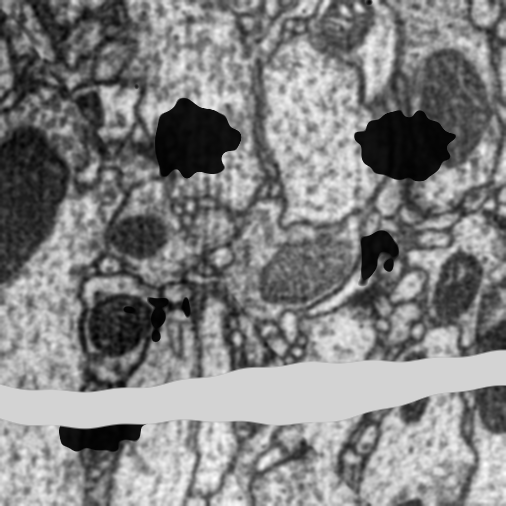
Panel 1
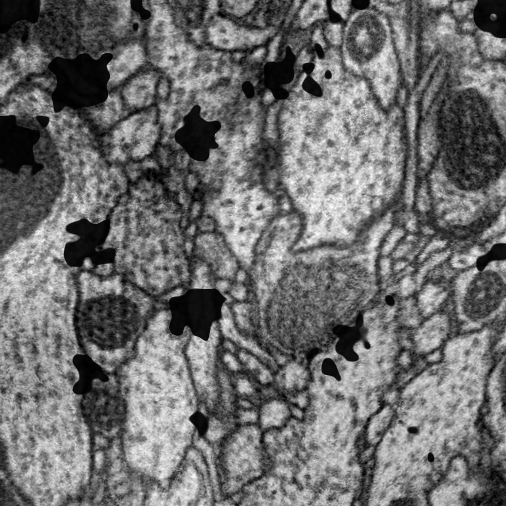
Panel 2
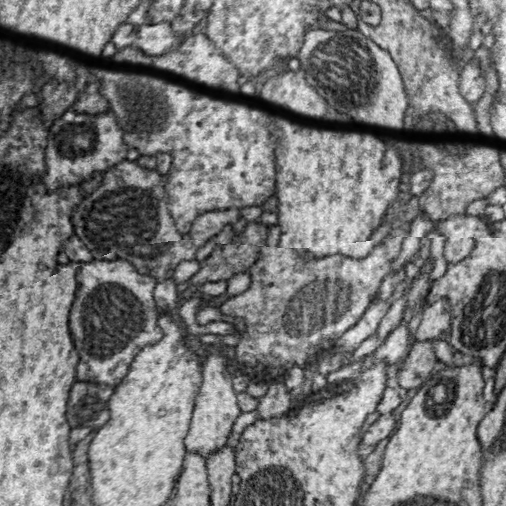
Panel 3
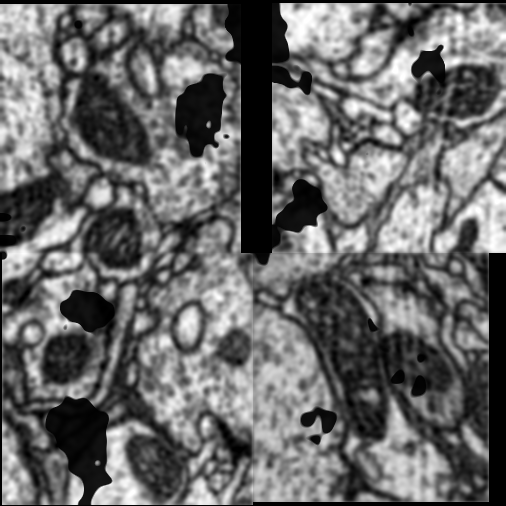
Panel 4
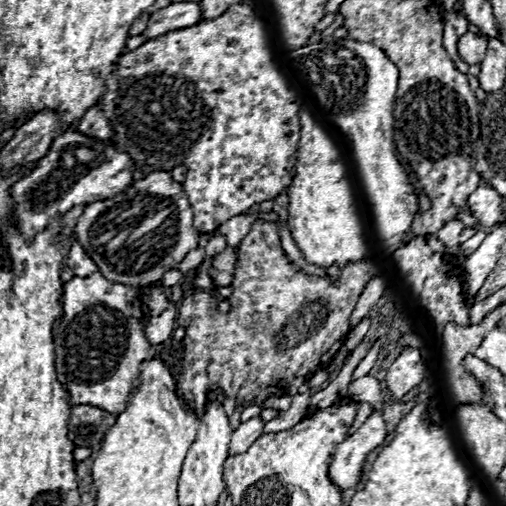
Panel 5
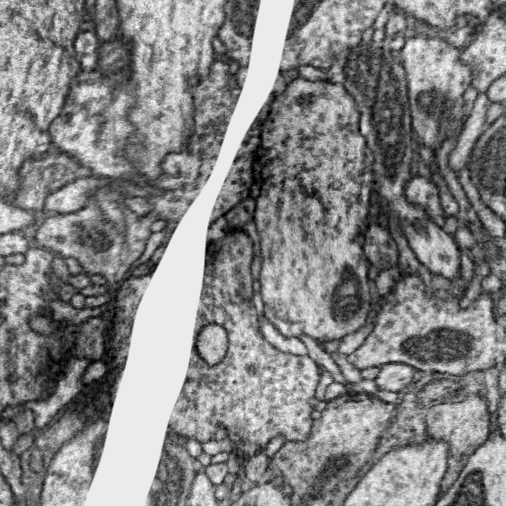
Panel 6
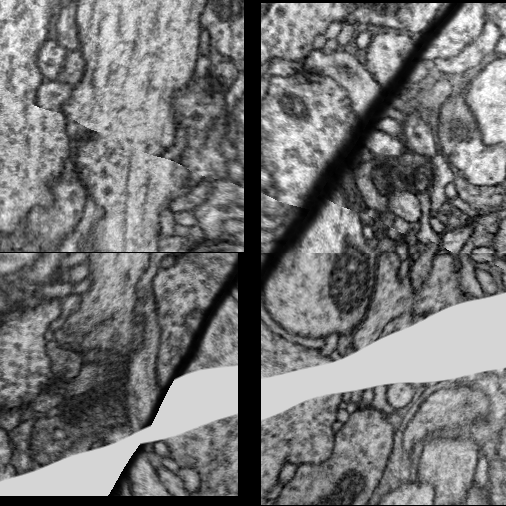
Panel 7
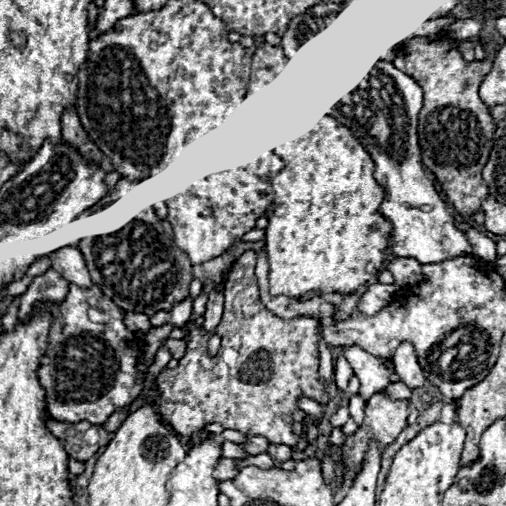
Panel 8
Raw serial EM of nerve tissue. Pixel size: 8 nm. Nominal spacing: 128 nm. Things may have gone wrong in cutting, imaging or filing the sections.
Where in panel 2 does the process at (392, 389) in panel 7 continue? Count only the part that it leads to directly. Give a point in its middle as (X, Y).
(433, 297)

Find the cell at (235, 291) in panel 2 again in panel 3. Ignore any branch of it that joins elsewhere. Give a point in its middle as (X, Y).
(239, 283)

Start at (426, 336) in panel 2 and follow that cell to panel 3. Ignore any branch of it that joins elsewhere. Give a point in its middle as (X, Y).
(415, 369)

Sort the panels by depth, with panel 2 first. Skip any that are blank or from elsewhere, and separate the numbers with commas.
2, 1, 3, 5, 8, 4, 6, 7

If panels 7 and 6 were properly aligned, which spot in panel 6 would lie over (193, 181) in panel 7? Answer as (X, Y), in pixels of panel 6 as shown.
(181, 180)

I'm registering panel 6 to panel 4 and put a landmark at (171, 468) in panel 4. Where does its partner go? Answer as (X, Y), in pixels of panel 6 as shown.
(186, 454)

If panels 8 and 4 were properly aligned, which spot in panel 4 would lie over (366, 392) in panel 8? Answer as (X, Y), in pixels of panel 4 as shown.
(371, 132)

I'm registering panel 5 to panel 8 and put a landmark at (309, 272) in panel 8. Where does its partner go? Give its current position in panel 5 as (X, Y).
(335, 251)

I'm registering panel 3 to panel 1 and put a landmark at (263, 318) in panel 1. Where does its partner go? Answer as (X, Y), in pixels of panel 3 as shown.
(290, 348)

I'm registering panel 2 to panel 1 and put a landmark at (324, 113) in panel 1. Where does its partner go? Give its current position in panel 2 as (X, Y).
(340, 139)

